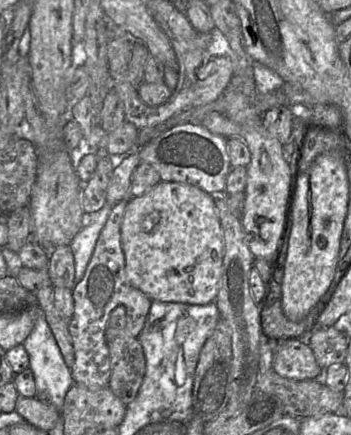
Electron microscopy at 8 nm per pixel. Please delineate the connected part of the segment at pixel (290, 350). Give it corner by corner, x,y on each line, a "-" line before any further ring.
305,338
278,341
272,369
291,380
322,379
324,370
318,365

